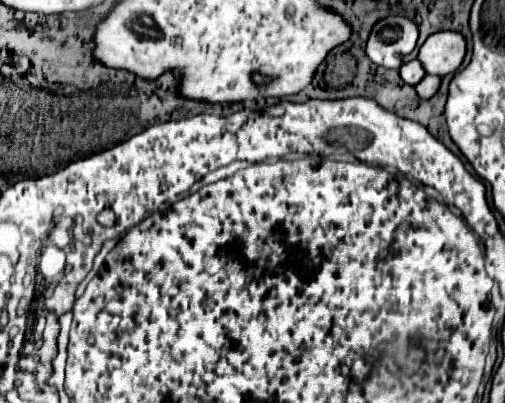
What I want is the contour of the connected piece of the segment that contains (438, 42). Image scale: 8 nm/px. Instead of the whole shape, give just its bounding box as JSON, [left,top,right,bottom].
[419,31,465,77]

